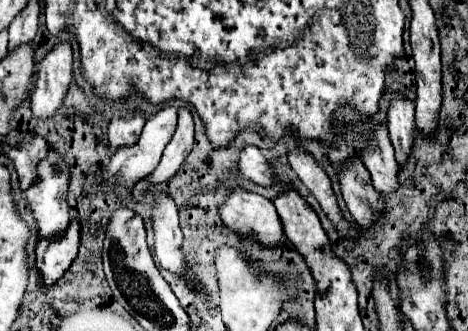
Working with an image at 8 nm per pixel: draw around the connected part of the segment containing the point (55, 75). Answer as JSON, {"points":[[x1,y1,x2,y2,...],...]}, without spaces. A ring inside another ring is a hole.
{"points":[[68,43,56,45,40,63,36,89,30,95,36,119,50,119,58,113,72,81,72,49]]}

